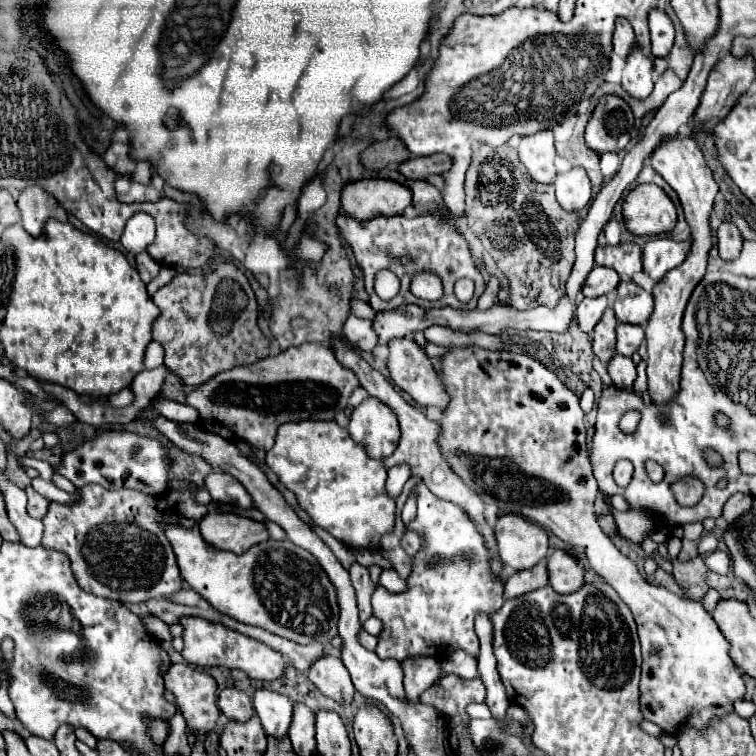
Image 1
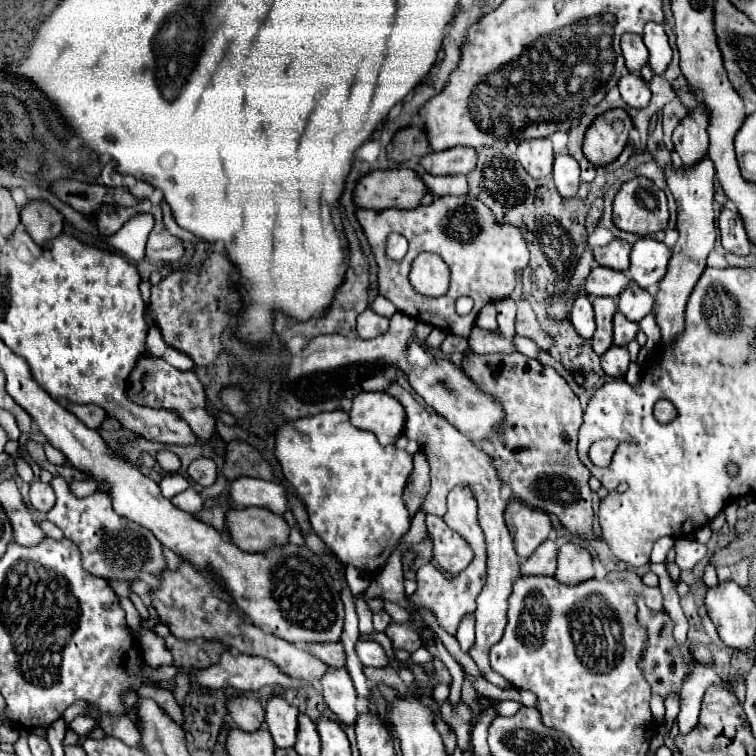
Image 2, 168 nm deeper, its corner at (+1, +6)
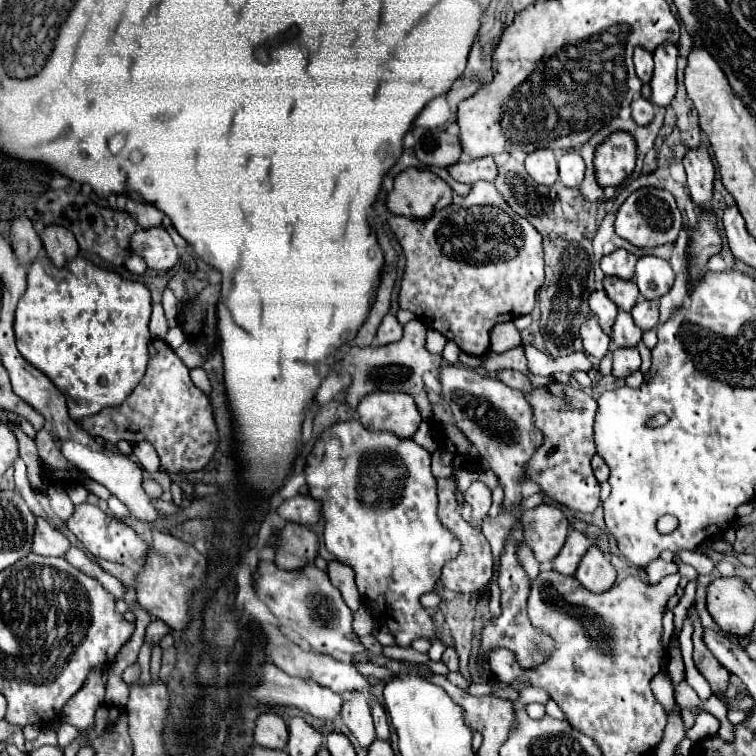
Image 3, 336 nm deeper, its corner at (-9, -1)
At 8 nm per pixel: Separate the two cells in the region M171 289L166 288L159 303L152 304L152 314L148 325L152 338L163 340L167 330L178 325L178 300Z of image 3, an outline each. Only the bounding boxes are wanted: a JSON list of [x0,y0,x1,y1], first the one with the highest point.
[[161,288,178,327],[148,304,168,340]]

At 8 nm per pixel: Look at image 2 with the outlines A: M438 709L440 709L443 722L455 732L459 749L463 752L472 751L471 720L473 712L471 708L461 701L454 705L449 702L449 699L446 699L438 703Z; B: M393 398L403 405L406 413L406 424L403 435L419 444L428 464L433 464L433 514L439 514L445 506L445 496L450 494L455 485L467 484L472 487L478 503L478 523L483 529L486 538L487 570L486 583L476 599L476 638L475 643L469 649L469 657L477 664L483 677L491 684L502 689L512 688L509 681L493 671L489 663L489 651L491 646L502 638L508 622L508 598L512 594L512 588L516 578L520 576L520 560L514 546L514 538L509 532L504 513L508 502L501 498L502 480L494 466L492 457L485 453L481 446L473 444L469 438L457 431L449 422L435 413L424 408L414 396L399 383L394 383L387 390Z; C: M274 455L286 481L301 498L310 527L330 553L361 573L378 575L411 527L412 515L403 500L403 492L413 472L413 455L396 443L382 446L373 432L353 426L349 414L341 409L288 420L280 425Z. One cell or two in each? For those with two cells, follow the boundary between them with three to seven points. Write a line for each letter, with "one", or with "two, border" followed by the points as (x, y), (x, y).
A: one
B: one
C: one

